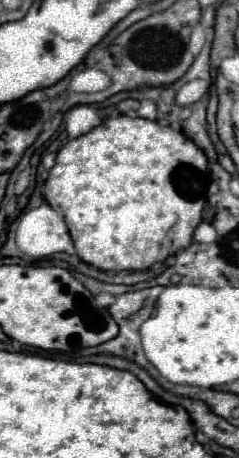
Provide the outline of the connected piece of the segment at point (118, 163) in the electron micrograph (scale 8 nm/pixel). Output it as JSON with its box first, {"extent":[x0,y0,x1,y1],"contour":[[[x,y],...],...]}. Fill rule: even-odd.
{"extent":[44,115,208,271],"contour":[[[118,115],[112,119],[106,119],[102,125],[94,127],[90,133],[80,135],[72,141],[68,141],[56,155],[56,165],[48,171],[48,179],[44,183],[44,199],[50,207],[54,207],[54,211],[62,213],[62,217],[66,219],[70,237],[74,241],[76,253],[82,261],[102,269],[102,271],[120,271],[120,269],[128,269],[128,271],[140,271],[140,269],[148,269],[158,261],[166,261],[170,255],[178,253],[180,249],[186,249],[192,243],[192,233],[198,227],[198,223],[202,221],[202,209],[206,205],[206,197],[208,197],[208,159],[204,155],[202,149],[198,149],[190,139],[186,139],[182,133],[174,131],[168,125],[160,125],[158,121],[148,121],[148,119],[140,119],[140,117],[126,117],[126,115]]]}

